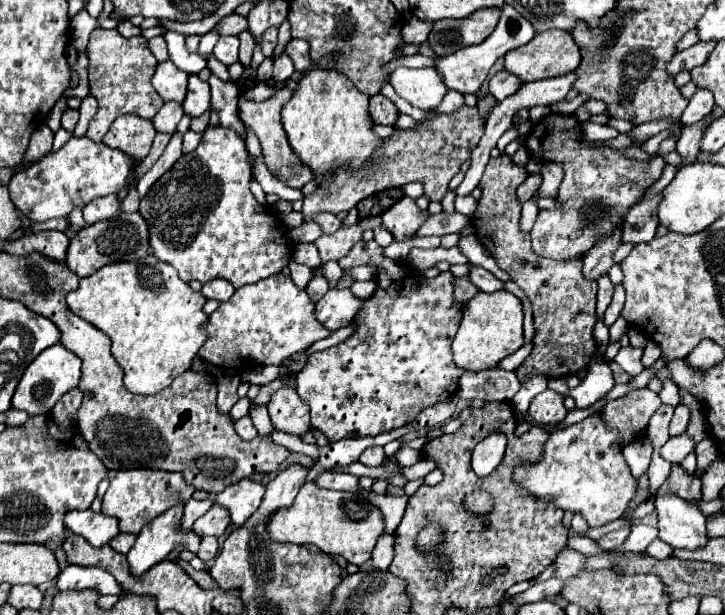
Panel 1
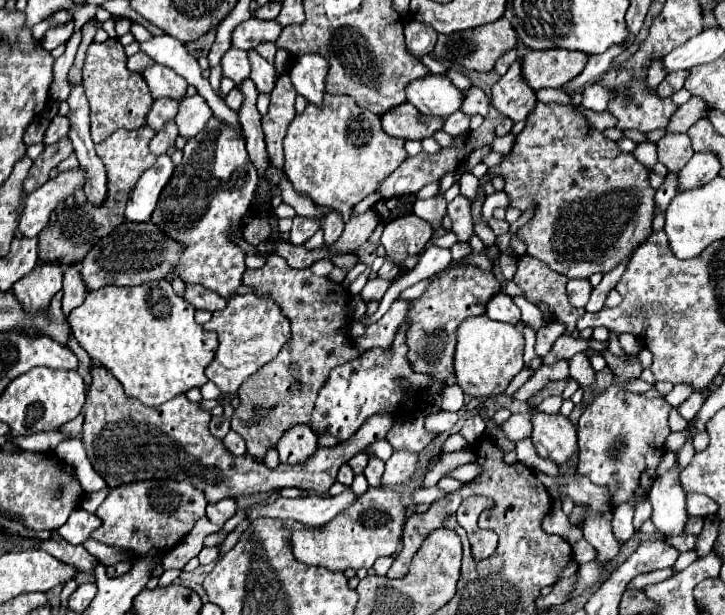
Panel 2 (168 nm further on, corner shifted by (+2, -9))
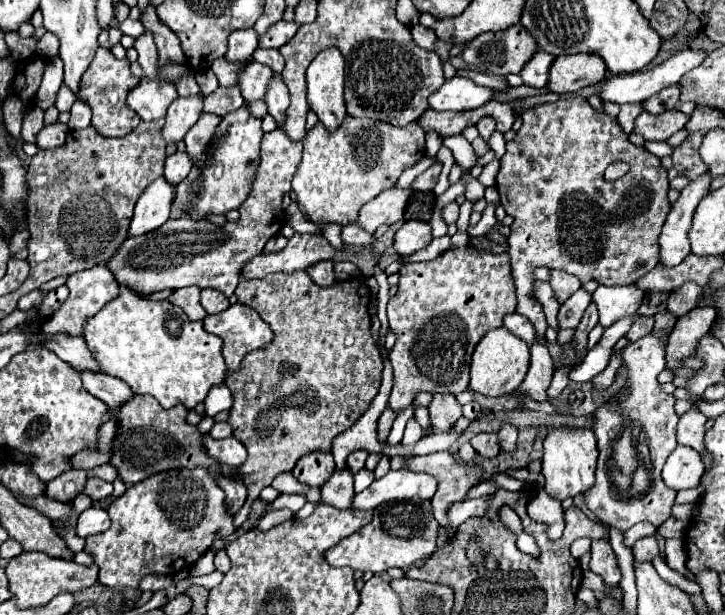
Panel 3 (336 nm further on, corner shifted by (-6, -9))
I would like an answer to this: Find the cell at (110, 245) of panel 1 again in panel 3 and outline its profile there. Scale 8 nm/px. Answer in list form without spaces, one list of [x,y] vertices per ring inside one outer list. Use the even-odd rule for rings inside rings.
[[[273,130],[263,136],[261,162],[251,186],[247,202],[239,206],[239,220],[215,226],[207,220],[193,220],[181,216],[167,220],[159,230],[153,230],[139,238],[127,238],[117,254],[107,262],[107,268],[115,274],[115,280],[123,286],[137,288],[141,292],[157,292],[165,288],[181,288],[197,284],[199,288],[213,288],[227,298],[235,292],[241,266],[261,254],[269,238],[281,232],[287,222],[281,206],[283,196],[291,190],[291,178],[301,162],[303,142],[291,142],[283,130]]]

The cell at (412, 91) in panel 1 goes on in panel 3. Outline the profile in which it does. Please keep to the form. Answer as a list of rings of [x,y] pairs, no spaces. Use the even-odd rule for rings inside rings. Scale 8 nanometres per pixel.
[[[455,76],[447,80],[437,92],[429,96],[429,108],[433,110],[473,110],[487,104],[493,98],[493,90],[475,84],[471,78]]]

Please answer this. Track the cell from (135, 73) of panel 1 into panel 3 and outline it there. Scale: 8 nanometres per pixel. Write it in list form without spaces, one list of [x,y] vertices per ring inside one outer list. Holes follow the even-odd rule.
[[[99,48],[91,66],[83,74],[83,82],[79,82],[79,98],[87,102],[87,106],[93,112],[93,126],[99,130],[99,134],[105,136],[125,136],[129,134],[141,118],[125,104],[125,98],[131,88],[139,84],[139,78],[135,78],[129,70],[129,60],[117,60],[111,50]]]

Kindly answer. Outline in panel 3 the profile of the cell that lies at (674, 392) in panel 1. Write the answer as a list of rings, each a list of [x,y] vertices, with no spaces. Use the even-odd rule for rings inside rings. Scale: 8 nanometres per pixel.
[[[677,446],[669,454],[663,468],[665,484],[677,492],[697,486],[703,474],[705,474],[705,466],[701,456],[689,446]]]

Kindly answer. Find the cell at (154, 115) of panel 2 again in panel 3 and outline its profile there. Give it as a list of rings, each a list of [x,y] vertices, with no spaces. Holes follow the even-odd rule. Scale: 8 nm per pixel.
[[[141,78],[141,82],[127,96],[127,106],[139,114],[141,120],[159,120],[165,118],[169,104],[177,98],[175,86],[167,82],[151,82]]]

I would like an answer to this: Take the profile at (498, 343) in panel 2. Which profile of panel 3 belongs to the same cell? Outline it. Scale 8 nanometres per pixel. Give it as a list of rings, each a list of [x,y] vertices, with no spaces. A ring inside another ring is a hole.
[[[495,328],[481,338],[479,346],[473,352],[469,388],[483,396],[511,394],[523,382],[527,368],[529,368],[529,346],[523,340],[515,338],[507,328]]]

